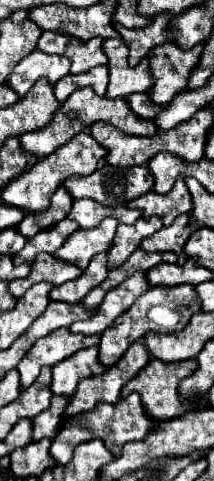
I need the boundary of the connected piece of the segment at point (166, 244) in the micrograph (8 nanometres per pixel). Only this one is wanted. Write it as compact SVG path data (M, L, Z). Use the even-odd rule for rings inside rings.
M181 214L179 218L175 218L175 222L171 226L161 228L153 236L145 238L139 248L147 250L147 252L173 252L173 254L177 254L177 264L183 266L187 260L183 246L187 242L189 234L195 232L195 228L197 228L197 224L189 222L189 214Z

